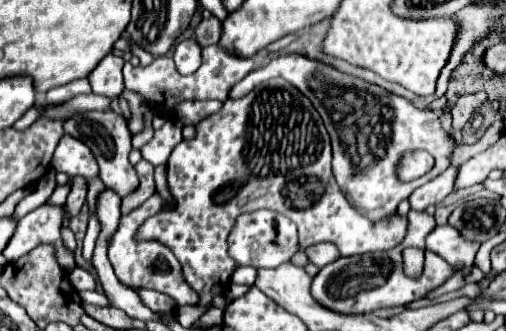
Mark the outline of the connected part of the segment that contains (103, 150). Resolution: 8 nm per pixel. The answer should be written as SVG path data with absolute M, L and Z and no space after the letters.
M113 110L75 114L75 118L69 118L65 122L65 132L79 138L85 146L89 146L89 150L93 152L93 156L99 164L99 178L103 180L103 184L107 188L115 190L121 198L127 196L131 190L135 190L139 180L137 180L133 166L127 160L127 156L131 152L131 132L121 114L117 114Z

